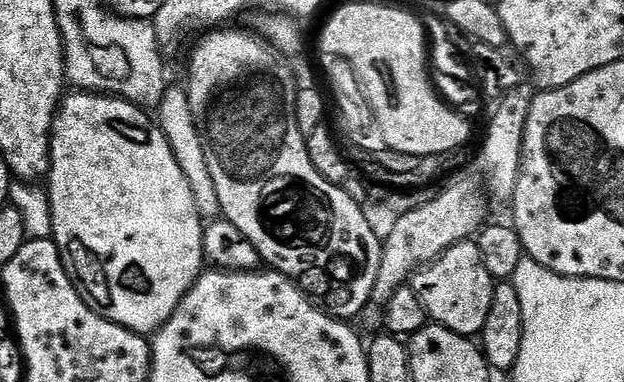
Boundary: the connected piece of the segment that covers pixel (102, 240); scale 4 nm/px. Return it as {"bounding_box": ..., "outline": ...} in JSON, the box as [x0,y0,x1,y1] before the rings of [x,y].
{"bounding_box":[47,92,207,336],"outline":[[[73,92],[64,99],[63,105],[57,111],[57,119],[53,122],[53,141],[51,143],[51,165],[47,175],[47,193],[50,202],[50,212],[53,214],[52,239],[61,249],[61,257],[71,267],[84,297],[88,299],[94,310],[105,318],[110,318],[128,330],[142,336],[156,335],[162,326],[173,319],[174,312],[185,299],[186,292],[197,283],[203,273],[207,259],[203,248],[205,226],[203,215],[197,208],[197,201],[185,169],[173,154],[173,143],[170,135],[161,130],[148,118],[146,111],[140,106],[126,102],[124,98],[99,94],[96,92]]]}

